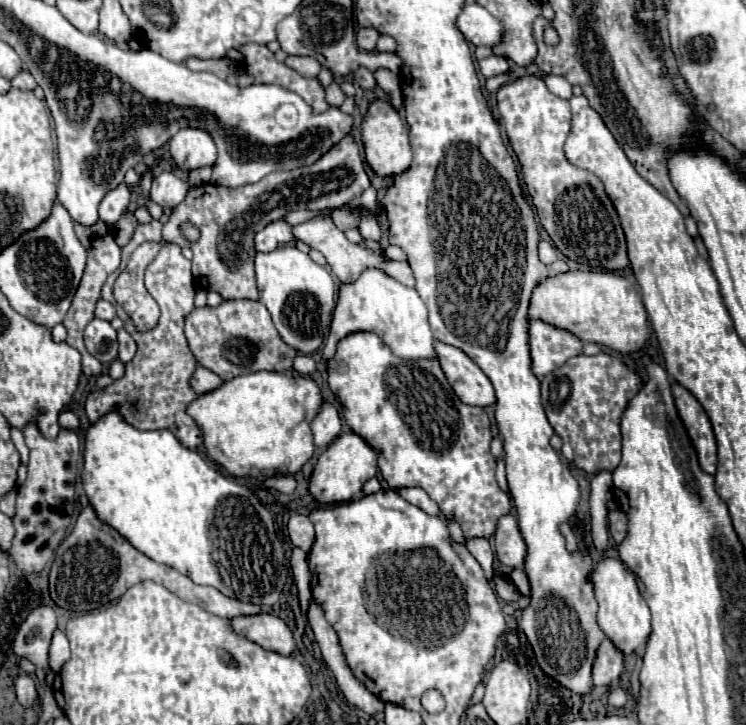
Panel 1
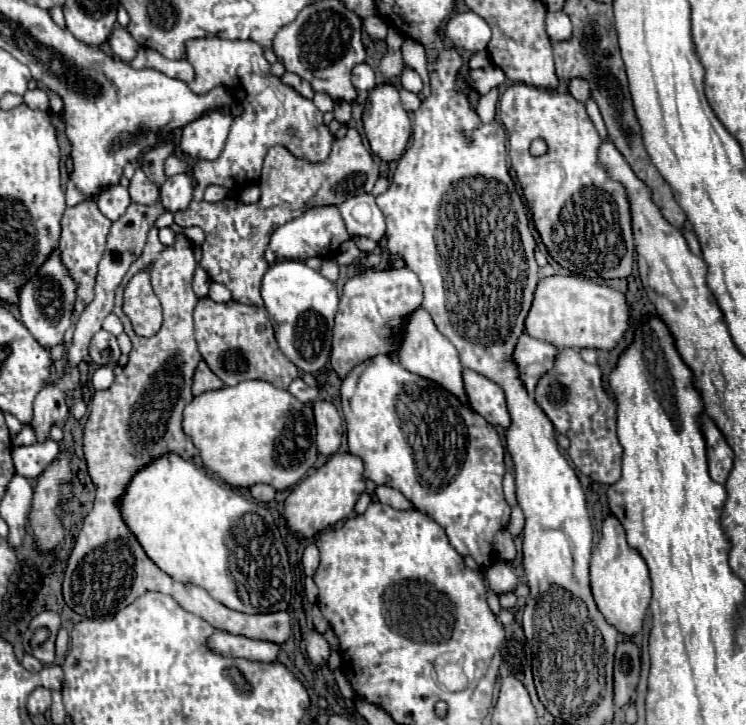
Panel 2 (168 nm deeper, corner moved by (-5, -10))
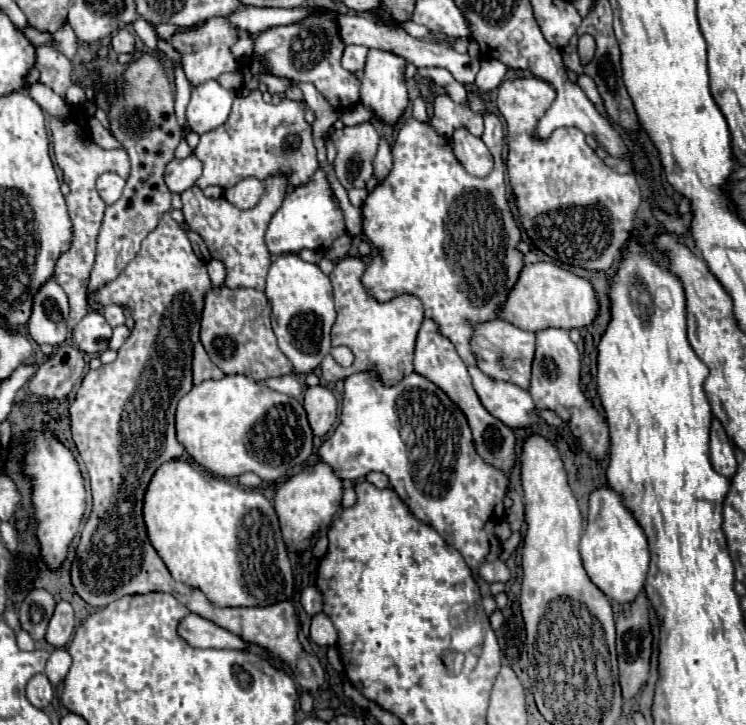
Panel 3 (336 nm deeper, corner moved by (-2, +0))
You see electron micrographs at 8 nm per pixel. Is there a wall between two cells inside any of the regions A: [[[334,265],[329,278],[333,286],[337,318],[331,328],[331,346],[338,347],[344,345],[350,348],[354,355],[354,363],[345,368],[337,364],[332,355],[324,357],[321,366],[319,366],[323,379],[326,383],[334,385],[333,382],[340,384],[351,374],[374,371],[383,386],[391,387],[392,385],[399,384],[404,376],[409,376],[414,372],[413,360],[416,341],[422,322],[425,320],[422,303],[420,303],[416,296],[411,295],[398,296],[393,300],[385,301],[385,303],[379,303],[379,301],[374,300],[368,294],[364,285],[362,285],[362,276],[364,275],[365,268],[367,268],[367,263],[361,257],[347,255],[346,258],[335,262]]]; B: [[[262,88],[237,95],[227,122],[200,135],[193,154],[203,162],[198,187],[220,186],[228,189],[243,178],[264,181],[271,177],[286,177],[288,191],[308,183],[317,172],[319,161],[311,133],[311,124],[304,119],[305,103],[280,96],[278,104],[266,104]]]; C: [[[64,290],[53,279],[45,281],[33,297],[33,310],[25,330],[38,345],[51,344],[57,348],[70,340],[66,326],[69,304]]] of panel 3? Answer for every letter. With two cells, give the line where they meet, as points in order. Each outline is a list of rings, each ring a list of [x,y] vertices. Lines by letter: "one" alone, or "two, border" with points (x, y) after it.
A: one
B: one
C: one

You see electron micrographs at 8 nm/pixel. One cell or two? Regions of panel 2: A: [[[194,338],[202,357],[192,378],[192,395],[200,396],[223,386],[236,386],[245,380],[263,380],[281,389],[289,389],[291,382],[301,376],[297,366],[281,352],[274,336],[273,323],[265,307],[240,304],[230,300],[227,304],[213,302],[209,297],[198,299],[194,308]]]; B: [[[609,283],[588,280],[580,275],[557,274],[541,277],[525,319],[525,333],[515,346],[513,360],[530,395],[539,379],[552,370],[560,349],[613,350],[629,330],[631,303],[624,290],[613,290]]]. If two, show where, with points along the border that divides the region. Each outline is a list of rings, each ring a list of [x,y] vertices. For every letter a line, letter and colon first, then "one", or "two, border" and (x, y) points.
A: two, border (202, 361), (213, 372), (225, 384)
B: two, border (525, 333), (543, 341), (548, 341), (559, 349)

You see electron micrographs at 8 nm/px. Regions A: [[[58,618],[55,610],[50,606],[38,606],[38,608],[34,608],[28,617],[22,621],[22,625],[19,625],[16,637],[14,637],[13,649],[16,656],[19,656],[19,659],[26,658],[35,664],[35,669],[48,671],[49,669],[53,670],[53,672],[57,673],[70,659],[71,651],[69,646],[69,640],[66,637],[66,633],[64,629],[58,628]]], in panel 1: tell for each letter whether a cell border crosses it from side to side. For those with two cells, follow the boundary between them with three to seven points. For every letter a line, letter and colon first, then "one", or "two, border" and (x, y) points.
A: two, border (57, 627), (53, 631), (48, 649), (48, 664), (50, 668)

